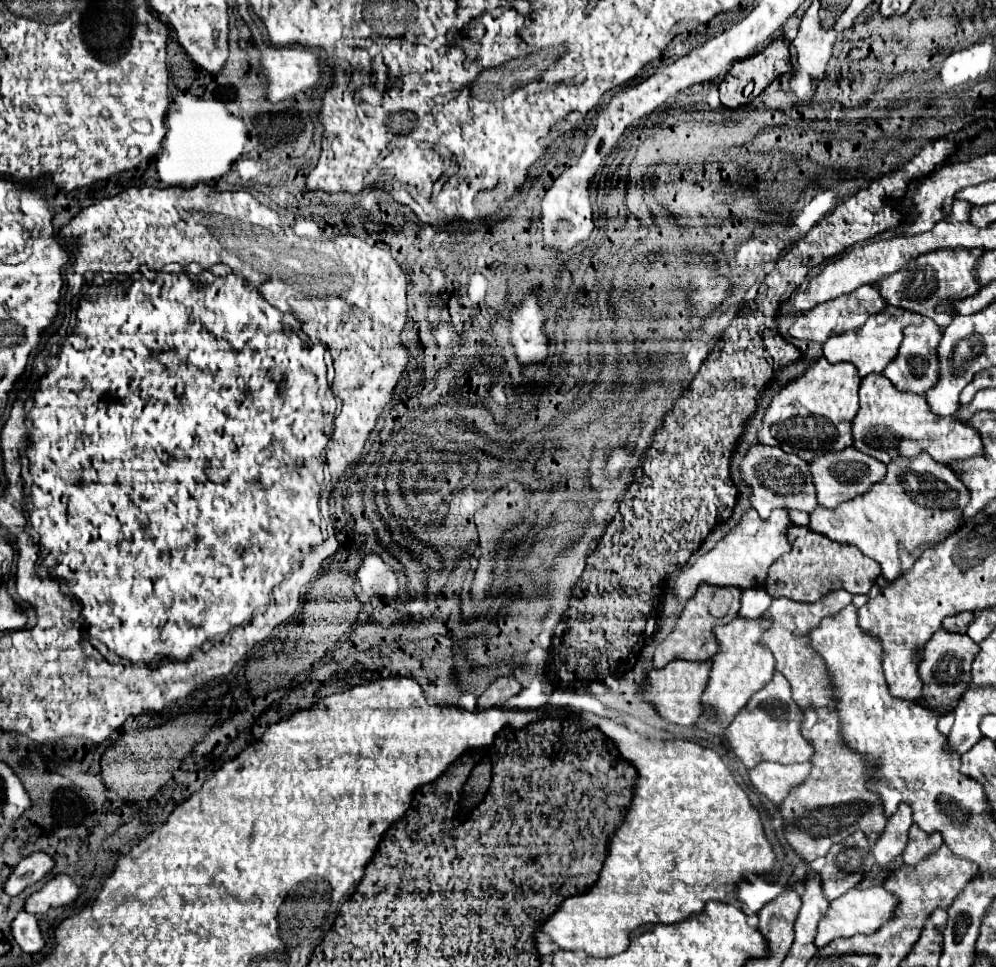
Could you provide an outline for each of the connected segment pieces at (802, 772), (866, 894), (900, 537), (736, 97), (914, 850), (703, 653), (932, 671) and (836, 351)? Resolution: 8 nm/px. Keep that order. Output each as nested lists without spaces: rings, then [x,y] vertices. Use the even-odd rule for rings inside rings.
[[[758,763],[754,769],[748,771],[752,785],[764,793],[772,803],[784,803],[786,795],[794,787],[798,787],[806,775],[810,775],[812,763],[798,763],[798,765],[780,765],[780,763]]]
[[[870,887],[870,889],[862,889],[862,891],[850,889],[842,897],[830,901],[826,919],[822,919],[818,925],[818,935],[816,935],[818,949],[826,947],[830,941],[840,939],[840,937],[852,937],[856,933],[872,935],[874,931],[878,931],[878,927],[882,927],[890,919],[894,919],[896,907],[898,907],[898,899],[894,899],[894,895],[890,895],[890,891],[886,891],[884,887]]]
[[[918,455],[914,459],[898,457],[898,459],[890,461],[886,477],[882,481],[878,481],[870,491],[866,491],[866,495],[856,497],[848,503],[842,503],[836,509],[816,507],[810,513],[808,527],[812,531],[826,535],[828,539],[834,539],[836,543],[858,547],[866,557],[870,557],[882,565],[884,579],[894,581],[904,573],[902,565],[900,565],[900,549],[910,553],[910,551],[926,551],[926,549],[934,549],[934,547],[942,545],[942,539],[954,535],[958,531],[958,527],[962,525],[964,507],[968,505],[968,501],[970,501],[970,493],[968,493],[966,485],[956,477],[954,471],[936,463],[928,455]]]
[[[776,39],[762,53],[738,61],[732,71],[742,73],[730,71],[726,79],[726,89],[730,87],[730,91],[726,91],[726,95],[722,97],[722,105],[734,109],[752,103],[788,67],[788,47],[790,43],[786,39]]]
[[[912,825],[908,837],[907,847],[902,853],[902,859],[904,859],[906,865],[914,865],[914,863],[926,859],[928,855],[932,855],[944,843],[943,837],[940,837],[940,835],[926,833],[926,831],[918,829],[916,825]]]
[[[700,583],[696,595],[686,601],[686,607],[684,607],[674,631],[656,647],[654,667],[660,669],[674,659],[686,659],[686,661],[710,659],[710,655],[714,655],[714,651],[718,651],[718,643],[714,643],[714,625],[720,623],[722,615],[728,617],[728,613],[732,613],[732,617],[734,617],[734,611],[740,609],[740,597],[742,597],[740,587],[720,587],[720,585]]]
[[[941,627],[936,631],[931,639],[924,645],[924,663],[920,663],[918,673],[924,683],[924,697],[922,703],[934,711],[952,711],[954,703],[960,701],[960,697],[972,687],[972,673],[970,673],[970,663],[972,659],[965,659],[968,655],[976,656],[980,651],[976,644],[968,635],[952,633]],[[952,654],[956,659],[948,659]]]
[[[886,305],[884,311],[872,315],[862,327],[848,331],[844,335],[832,335],[824,343],[824,355],[830,363],[840,363],[840,361],[850,361],[858,367],[860,377],[866,377],[868,373],[882,373],[886,369],[886,363],[898,355],[898,347],[902,343],[902,329],[910,323],[922,323],[922,315]]]

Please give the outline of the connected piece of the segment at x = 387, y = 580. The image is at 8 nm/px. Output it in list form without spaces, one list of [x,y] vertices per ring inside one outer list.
[[[370,553],[362,559],[362,563],[356,569],[356,577],[362,589],[372,589],[382,601],[396,599],[398,595],[396,571],[376,553]]]

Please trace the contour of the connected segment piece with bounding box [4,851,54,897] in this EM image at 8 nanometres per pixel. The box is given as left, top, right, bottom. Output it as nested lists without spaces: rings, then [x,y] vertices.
[[[32,853],[30,857],[22,859],[20,865],[14,869],[14,873],[10,875],[10,879],[4,885],[4,891],[8,895],[18,895],[22,893],[28,885],[34,885],[38,881],[42,881],[50,871],[54,869],[54,857],[48,853]]]

